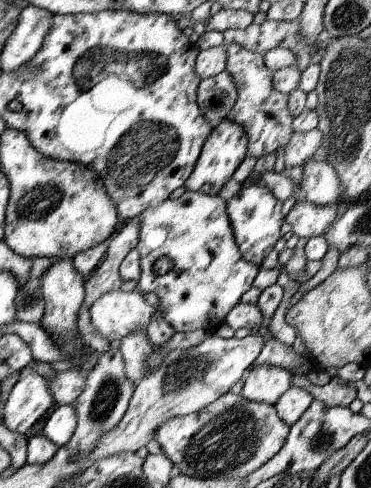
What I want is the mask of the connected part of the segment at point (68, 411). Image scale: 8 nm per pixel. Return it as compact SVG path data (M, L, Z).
M73 405L58 406L50 413L41 435L47 437L53 444L62 447L72 439L77 427L77 411Z

